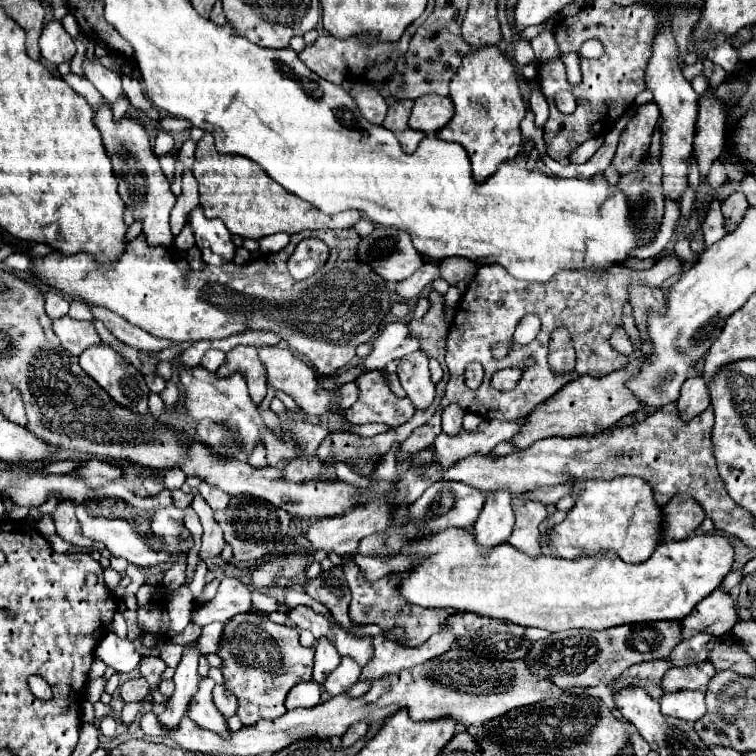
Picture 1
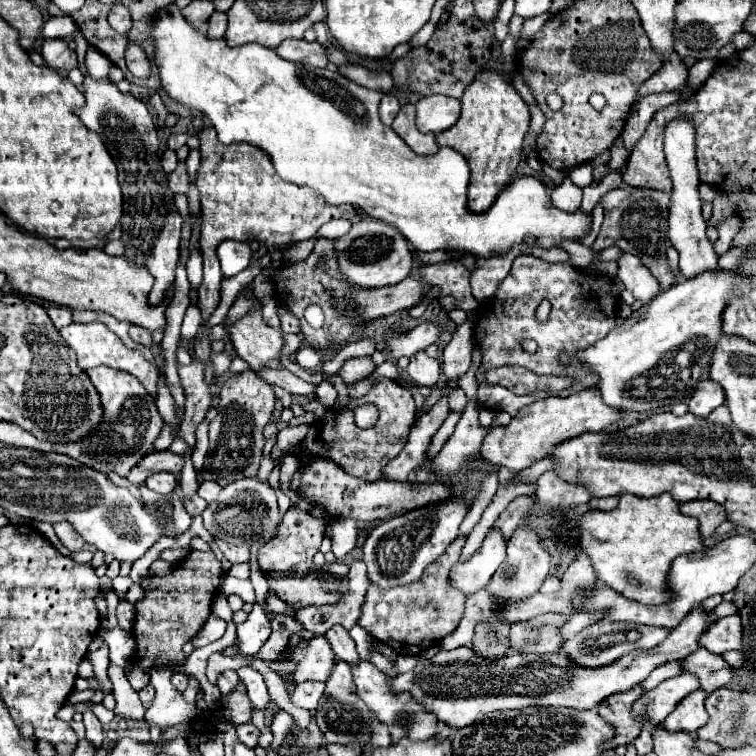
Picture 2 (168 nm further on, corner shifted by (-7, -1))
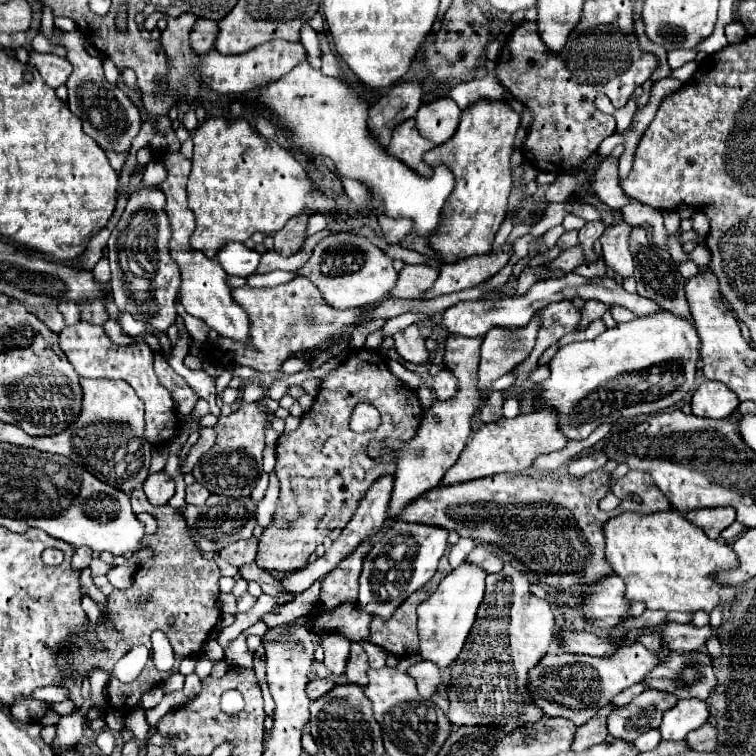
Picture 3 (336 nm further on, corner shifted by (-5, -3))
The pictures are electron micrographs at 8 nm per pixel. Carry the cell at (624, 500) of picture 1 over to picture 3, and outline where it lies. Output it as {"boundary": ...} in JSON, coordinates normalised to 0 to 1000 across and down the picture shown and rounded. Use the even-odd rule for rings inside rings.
{"boundary":[[[896,675],[866,677],[866,680],[856,680],[856,683],[835,680],[835,677],[821,680],[811,688],[806,688],[798,696],[798,704],[803,712],[803,725],[800,725],[803,743],[811,749],[811,757],[827,767],[829,791],[856,796],[858,807],[880,807],[880,810],[930,807],[930,810],[940,812],[951,799],[956,799],[951,780],[956,780],[959,772],[948,770],[948,759],[956,754],[970,754],[978,749],[975,735],[962,717],[948,717],[948,714],[935,712],[925,696],[911,690]]]}

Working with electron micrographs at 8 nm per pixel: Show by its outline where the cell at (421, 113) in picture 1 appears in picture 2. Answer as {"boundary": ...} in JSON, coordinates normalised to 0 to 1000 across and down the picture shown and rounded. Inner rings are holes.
{"boundary":[[[562,127],[552,135],[554,175],[586,175],[607,156],[610,135],[594,127]]]}

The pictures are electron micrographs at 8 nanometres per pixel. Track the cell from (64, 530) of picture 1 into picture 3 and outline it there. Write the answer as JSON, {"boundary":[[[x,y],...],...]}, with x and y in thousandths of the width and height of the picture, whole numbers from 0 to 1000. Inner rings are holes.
{"boundary":[[[102,725],[99,728],[99,735],[97,735],[97,743],[94,743],[94,749],[97,749],[97,754],[110,754],[110,751],[118,751],[118,746],[120,746],[120,733],[123,733],[123,728],[118,728],[118,725]]]}

